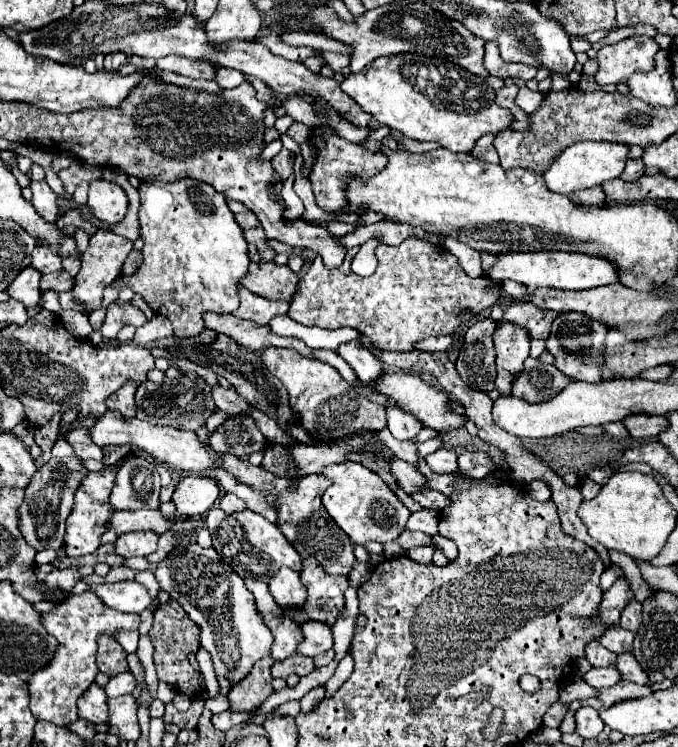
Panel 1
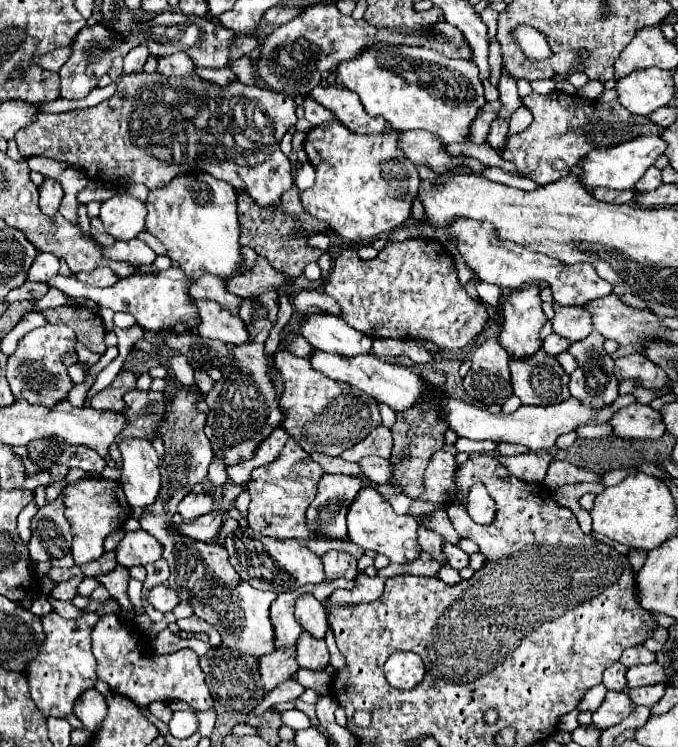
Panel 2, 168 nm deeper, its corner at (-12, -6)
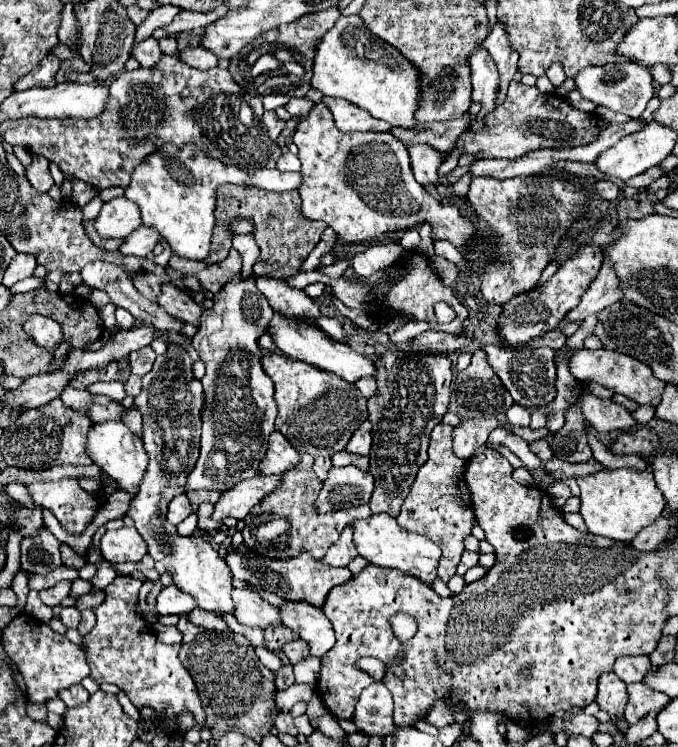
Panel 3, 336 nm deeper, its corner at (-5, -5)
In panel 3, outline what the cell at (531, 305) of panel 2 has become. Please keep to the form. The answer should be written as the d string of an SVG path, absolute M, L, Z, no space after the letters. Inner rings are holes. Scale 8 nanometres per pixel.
M473 178L467 198L481 220L491 224L499 246L499 264L489 264L481 274L481 294L489 304L505 306L511 298L531 292L545 266L551 262L555 248L565 238L565 230L581 216L589 202L583 188L555 178Z

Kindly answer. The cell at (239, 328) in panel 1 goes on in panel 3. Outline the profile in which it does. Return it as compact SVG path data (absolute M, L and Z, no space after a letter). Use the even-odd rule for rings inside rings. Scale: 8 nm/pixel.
M161 286L161 294L157 296L157 304L177 320L189 322L193 326L201 326L201 314L205 308L197 306L187 292L177 286Z

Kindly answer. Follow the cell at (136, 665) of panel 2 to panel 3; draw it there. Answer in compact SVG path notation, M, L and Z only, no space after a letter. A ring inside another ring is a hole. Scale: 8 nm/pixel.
M117 576L115 582L105 588L105 602L95 608L97 624L83 636L91 678L99 684L109 682L119 686L137 708L151 706L157 712L159 722L167 722L171 726L179 712L191 710L197 722L205 724L205 710L201 706L195 682L179 660L181 644L167 646L159 642L143 616L135 614L141 584L141 580L131 576Z

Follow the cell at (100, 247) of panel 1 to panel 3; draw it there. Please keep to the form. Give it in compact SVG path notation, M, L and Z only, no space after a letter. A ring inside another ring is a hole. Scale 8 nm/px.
M139 226L133 234L129 234L119 252L125 254L125 256L139 256L139 258L145 258L147 254L153 252L155 244L159 242L159 236L157 236L157 230L149 230L147 226Z

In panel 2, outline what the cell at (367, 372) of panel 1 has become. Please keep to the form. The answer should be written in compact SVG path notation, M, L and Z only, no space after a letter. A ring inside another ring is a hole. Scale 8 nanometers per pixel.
M328 313L306 315L300 321L300 333L312 347L346 357L370 353L372 349L372 337L362 335L340 317Z

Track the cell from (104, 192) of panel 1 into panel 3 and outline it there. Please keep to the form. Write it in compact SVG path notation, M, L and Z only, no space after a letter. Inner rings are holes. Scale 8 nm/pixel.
M119 196L101 206L101 212L93 224L101 238L123 240L141 226L141 216L135 202L129 202L125 196Z

